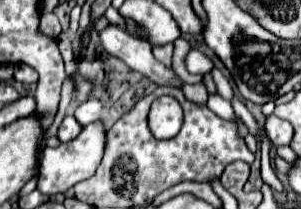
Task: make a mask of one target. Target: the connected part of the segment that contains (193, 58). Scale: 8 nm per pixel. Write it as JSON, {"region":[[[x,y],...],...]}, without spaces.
{"region":[[[191,48],[185,56],[185,68],[191,72],[191,74],[199,74],[199,76],[205,76],[213,70],[213,62],[201,54],[197,48]]]}

